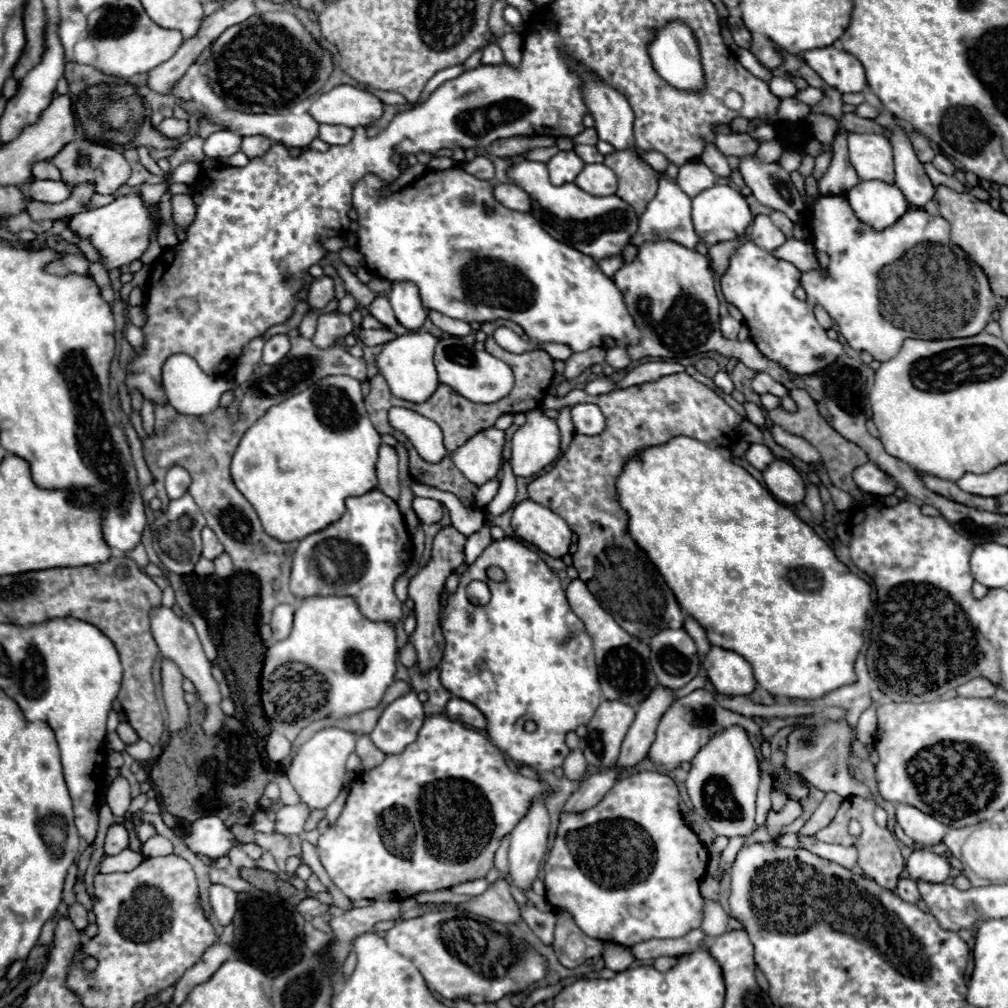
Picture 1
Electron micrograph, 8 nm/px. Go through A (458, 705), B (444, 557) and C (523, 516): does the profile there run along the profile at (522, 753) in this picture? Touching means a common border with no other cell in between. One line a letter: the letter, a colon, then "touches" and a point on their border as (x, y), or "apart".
A: touches (475, 706)
B: touches (443, 638)
C: touches (526, 543)

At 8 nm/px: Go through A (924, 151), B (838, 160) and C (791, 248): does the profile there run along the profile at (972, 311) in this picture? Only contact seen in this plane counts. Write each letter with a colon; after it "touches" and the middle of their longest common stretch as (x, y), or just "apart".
A: apart
B: touches (833, 195)
C: touches (814, 249)

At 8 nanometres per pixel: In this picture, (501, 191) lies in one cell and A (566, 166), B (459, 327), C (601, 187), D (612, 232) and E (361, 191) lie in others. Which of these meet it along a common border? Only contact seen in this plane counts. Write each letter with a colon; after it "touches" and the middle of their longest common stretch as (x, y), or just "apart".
A: apart
B: apart
C: apart
D: touches (525, 192)
E: touches (505, 205)

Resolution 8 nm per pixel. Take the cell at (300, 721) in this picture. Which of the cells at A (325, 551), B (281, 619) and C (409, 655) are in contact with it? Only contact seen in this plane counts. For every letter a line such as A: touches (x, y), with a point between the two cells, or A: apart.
A: touches (355, 604)
B: touches (282, 639)
C: touches (397, 653)

